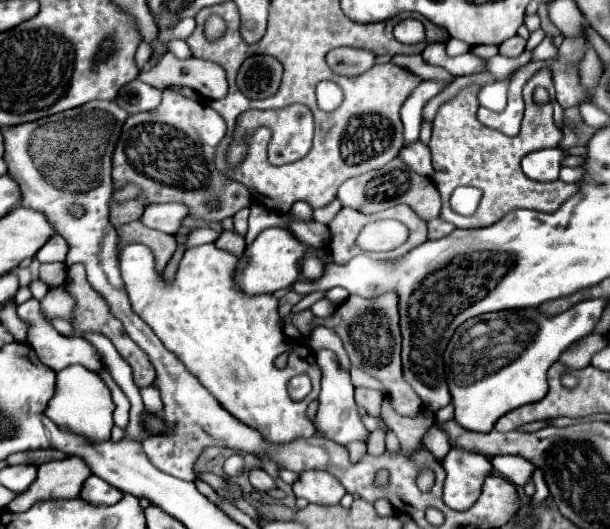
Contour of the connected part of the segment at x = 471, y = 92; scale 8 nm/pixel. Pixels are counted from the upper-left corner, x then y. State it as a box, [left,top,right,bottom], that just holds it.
[429,67,581,229]

